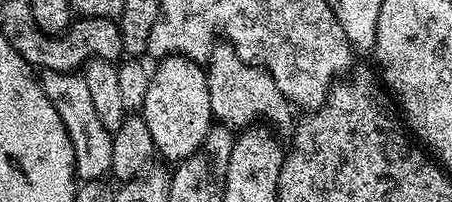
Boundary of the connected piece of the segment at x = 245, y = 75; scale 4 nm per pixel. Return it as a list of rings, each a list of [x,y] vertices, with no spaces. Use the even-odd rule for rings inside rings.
[[[217,44],[206,63],[210,108],[213,119],[229,128],[248,128],[265,118],[269,127],[277,131],[291,131],[294,126],[294,107],[282,96],[278,84],[259,65],[243,62],[234,47]],[[240,126],[240,127],[236,127]],[[274,126],[277,126],[274,127]],[[280,129],[280,130],[279,130]]]

